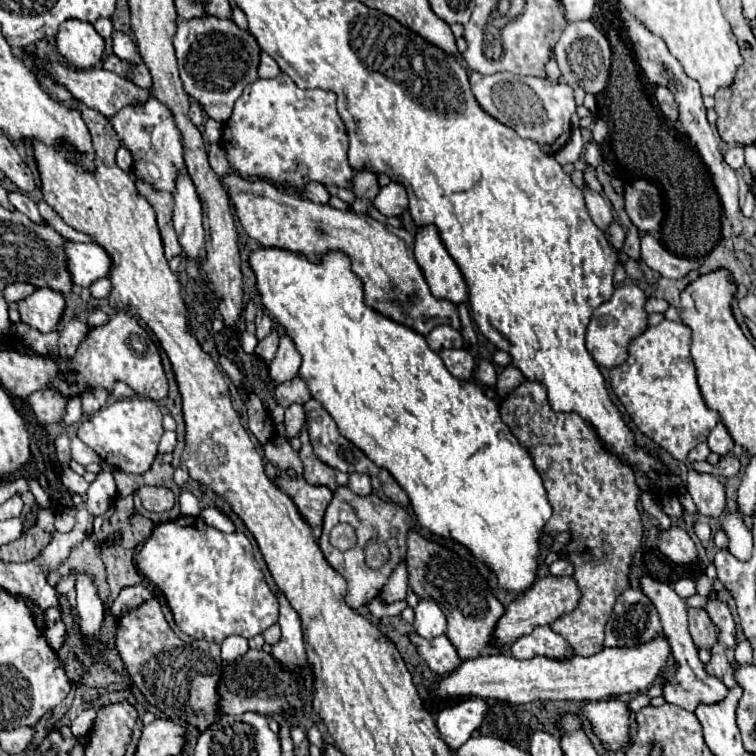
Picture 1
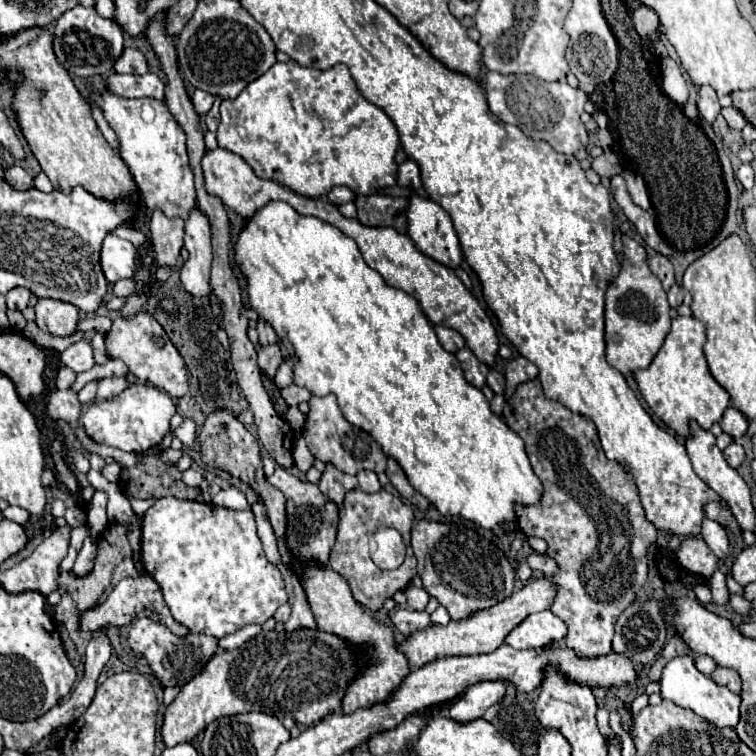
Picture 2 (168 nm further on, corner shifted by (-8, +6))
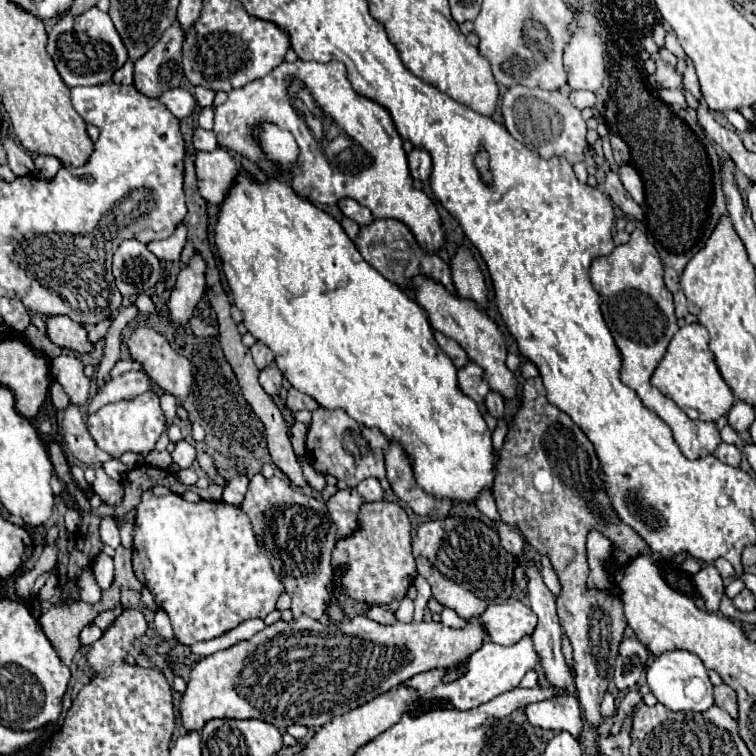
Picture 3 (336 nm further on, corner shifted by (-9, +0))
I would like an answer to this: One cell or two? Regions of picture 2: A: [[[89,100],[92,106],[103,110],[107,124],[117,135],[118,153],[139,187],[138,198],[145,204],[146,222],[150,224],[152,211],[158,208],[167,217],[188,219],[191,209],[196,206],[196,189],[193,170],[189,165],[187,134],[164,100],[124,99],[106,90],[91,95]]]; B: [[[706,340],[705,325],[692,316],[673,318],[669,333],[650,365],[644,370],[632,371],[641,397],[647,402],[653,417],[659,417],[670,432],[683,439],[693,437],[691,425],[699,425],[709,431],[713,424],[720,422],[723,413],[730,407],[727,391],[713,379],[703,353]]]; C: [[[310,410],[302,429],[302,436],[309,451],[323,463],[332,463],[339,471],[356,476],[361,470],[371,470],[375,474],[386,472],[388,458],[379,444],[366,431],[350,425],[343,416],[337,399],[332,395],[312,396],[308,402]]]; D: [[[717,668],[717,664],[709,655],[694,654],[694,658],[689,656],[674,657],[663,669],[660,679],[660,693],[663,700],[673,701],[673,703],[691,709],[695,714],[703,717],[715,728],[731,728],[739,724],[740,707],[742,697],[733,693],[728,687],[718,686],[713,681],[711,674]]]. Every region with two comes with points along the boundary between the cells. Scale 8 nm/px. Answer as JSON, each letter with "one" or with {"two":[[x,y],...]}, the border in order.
{"A":"one","B":"one","C":"one","D":{"two":[[694,658],[694,666],[709,676]]}}

